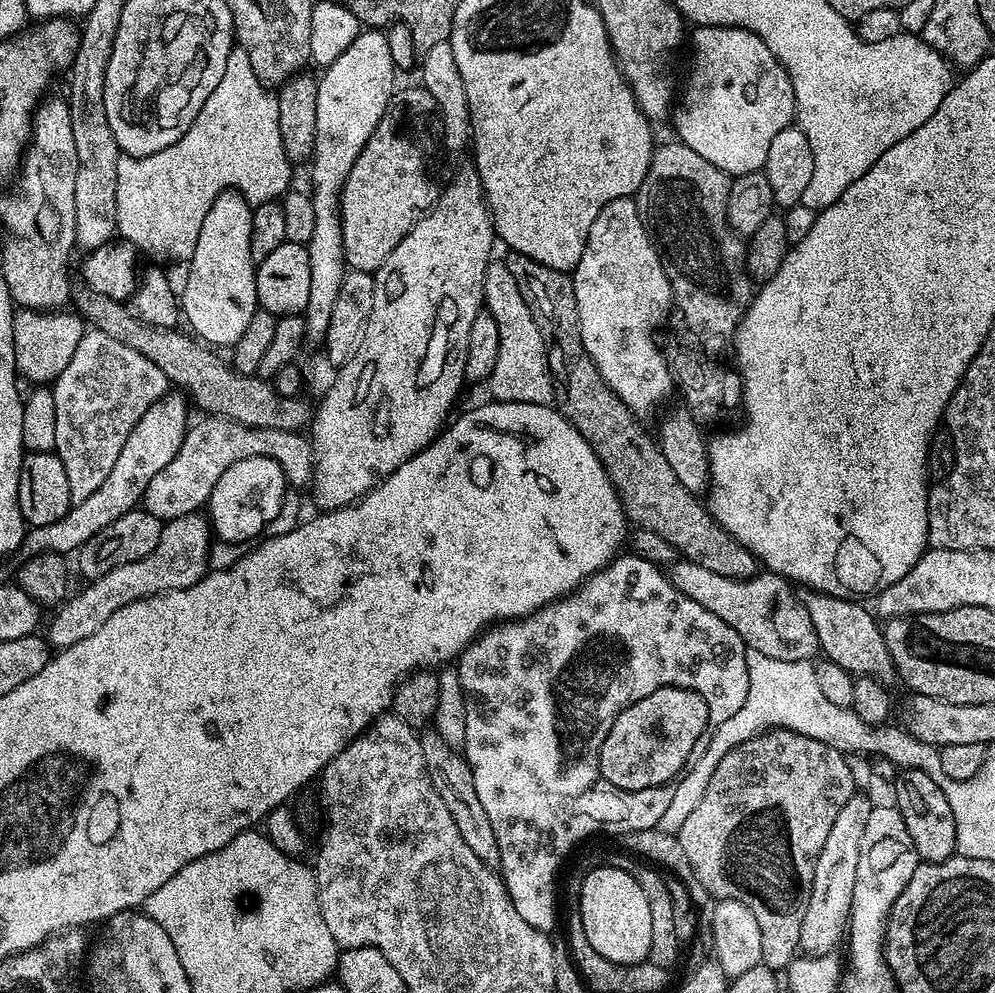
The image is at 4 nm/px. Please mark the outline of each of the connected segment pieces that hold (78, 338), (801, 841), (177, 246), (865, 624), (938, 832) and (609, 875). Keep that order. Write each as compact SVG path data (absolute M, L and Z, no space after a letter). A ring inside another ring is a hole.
M22 308L13 315L12 325L17 373L36 386L51 385L60 377L62 370L66 370L66 365L70 363L70 358L74 358L74 350L78 350L78 342L82 342L86 331L84 321L72 310L35 312Z
M769 728L766 732L742 742L731 748L718 762L714 774L710 774L710 782L706 786L706 794L702 794L702 802L694 806L693 812L682 822L682 830L678 833L682 842L682 850L686 850L686 858L694 874L698 874L698 882L716 900L737 900L742 906L754 910L754 919L758 921L758 930L762 930L762 963L773 970L787 969L790 961L797 959L800 952L800 935L802 934L802 917L806 914L806 902L810 902L810 886L814 882L814 866L818 862L818 854L822 854L822 845L830 835L830 826L834 826L834 818L838 818L838 810L846 806L848 799L857 791L856 780L852 777L852 768L848 765L849 757L845 753L826 746L826 742L818 742L818 738L806 738L806 734L791 732L785 728Z
M233 46L226 58L226 70L222 74L222 82L218 82L218 86L214 86L210 98L206 98L202 110L196 112L194 122L190 122L190 130L186 130L186 134L182 134L178 138L178 142L166 144L162 150L150 152L146 156L121 155L118 162L118 194L116 195L116 201L118 202L117 233L123 239L129 240L141 253L153 252L154 255L165 256L168 260L191 261L194 246L198 246L198 234L202 230L202 222L206 219L206 213L210 210L210 206L214 206L214 198L218 198L220 192L235 190L241 193L244 199L253 206L264 204L268 200L279 201L284 193L289 191L291 184L288 183L292 180L292 168L294 168L293 161L288 159L286 150L282 146L282 130L278 130L276 92L269 90L258 78L258 74L254 74L254 66L250 66L250 58L247 56L246 50L242 50L239 46Z
M809 591L807 595L803 597L804 605L810 614L810 622L814 622L819 651L824 652L827 659L851 672L853 677L873 676L881 682L893 679L892 655L884 641L881 625L869 609L868 613L860 605L863 603L852 598L831 596L825 592Z
M906 768L895 779L894 788L896 788L894 806L902 814L906 830L910 830L914 850L920 855L921 861L941 864L944 860L957 855L954 810L950 810L950 802L946 802L942 786L938 786L938 782L930 778L930 774L922 774L922 770L917 768Z
M610 867L590 870L582 882L579 902L586 938L590 938L590 946L594 946L602 958L610 958L610 962L619 964L642 964L647 961L654 934L650 902L646 902L642 886L638 886L630 874Z

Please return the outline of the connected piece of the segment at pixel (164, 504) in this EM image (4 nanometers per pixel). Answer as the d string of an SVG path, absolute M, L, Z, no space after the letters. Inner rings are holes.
M205 415L191 425L184 435L182 446L174 459L164 469L158 470L154 478L150 478L150 486L146 486L142 501L143 511L154 514L161 522L174 518L182 518L191 512L200 512L207 505L214 486L218 486L218 478L234 462L242 462L246 458L265 456L274 458L282 466L285 481L289 485L312 483L312 441L300 432L286 430L270 430L269 428L251 428L228 420L225 416Z

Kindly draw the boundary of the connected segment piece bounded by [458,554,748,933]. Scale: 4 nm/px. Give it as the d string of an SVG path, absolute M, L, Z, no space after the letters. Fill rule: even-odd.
M617 555L616 559L603 568L601 572L589 576L583 584L567 596L552 601L533 612L531 616L522 616L518 620L506 620L497 622L491 628L485 628L458 657L458 671L462 690L466 698L466 742L462 749L462 755L468 761L474 774L474 787L478 789L478 802L486 809L486 815L490 818L490 826L494 826L494 834L498 838L498 854L500 855L499 875L504 885L508 887L510 898L514 902L514 910L522 914L534 930L542 930L546 933L553 931L556 924L556 871L564 860L564 855L575 846L579 840L592 836L595 832L633 832L634 830L646 830L659 825L662 813L667 810L672 797L672 788L651 788L650 790L638 790L627 792L602 778L600 773L600 751L602 742L606 742L606 734L610 734L610 726L614 726L614 718L622 714L638 698L646 698L646 694L654 694L654 690L674 686L675 688L689 688L698 694L708 704L708 722L712 728L722 726L726 718L738 714L742 710L742 702L746 702L748 693L748 671L746 670L746 654L748 648L744 639L736 633L718 614L710 614L710 610L698 606L686 594L682 594L668 579L663 571L659 572L644 556Z

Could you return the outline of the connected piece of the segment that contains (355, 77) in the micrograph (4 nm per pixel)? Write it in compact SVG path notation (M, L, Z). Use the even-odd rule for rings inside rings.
M368 28L362 30L328 68L323 69L317 81L315 150L310 160L314 229L310 242L305 245L310 259L310 302L306 309L306 328L316 338L323 337L330 326L330 314L346 271L340 222L341 190L370 134L388 111L388 104L396 90L394 75L396 69L390 58L387 35L381 29Z

